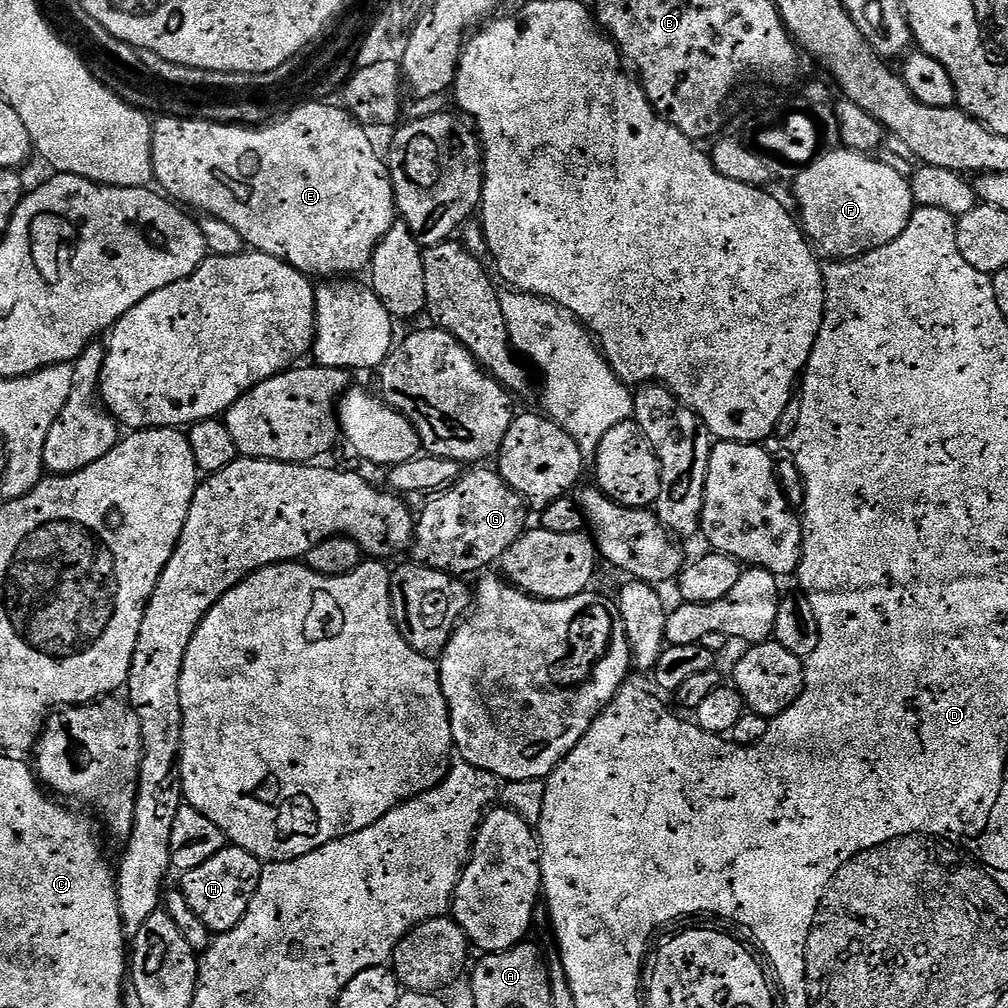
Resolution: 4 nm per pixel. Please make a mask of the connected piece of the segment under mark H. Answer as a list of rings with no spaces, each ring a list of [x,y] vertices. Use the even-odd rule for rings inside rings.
[[[225,846],[221,852],[214,854],[214,858],[210,858],[210,862],[202,862],[202,866],[183,873],[182,891],[186,902],[190,902],[190,910],[194,910],[194,914],[206,922],[209,932],[228,932],[242,922],[258,890],[261,867],[262,861],[246,849]]]

